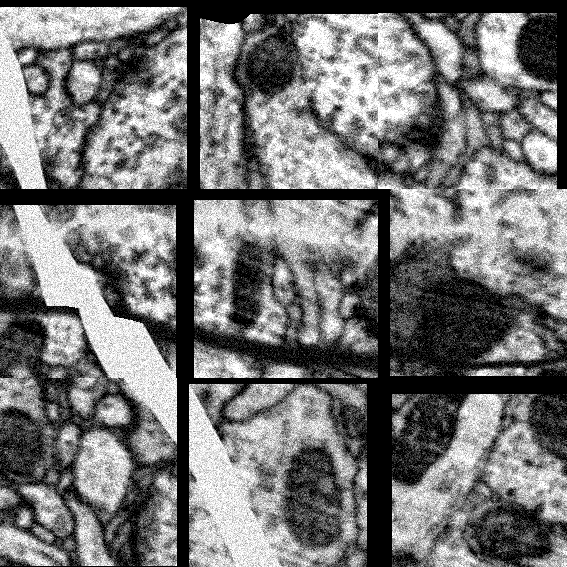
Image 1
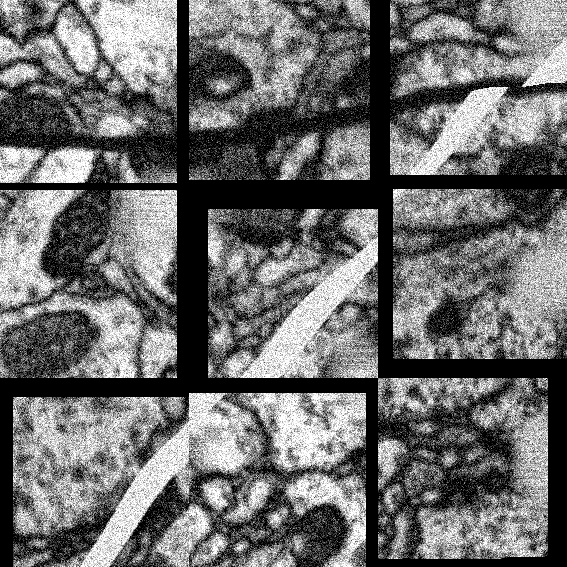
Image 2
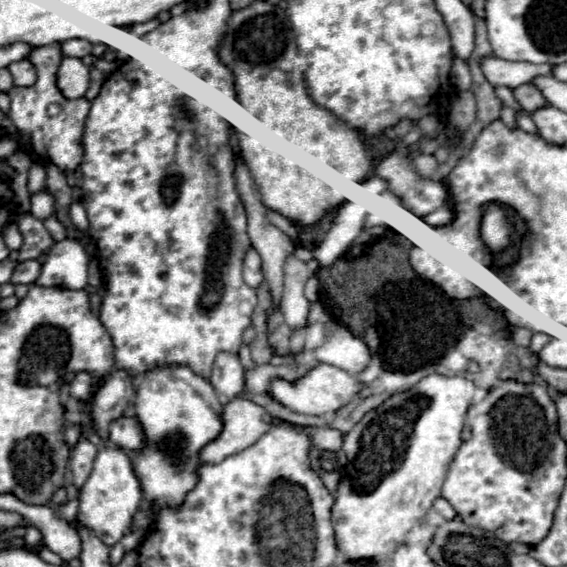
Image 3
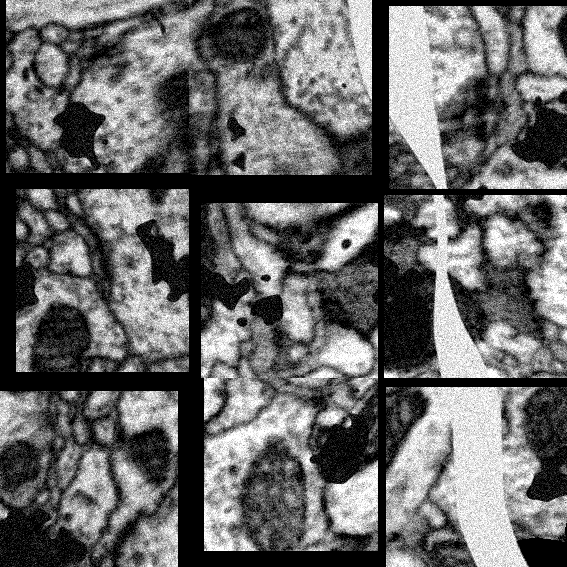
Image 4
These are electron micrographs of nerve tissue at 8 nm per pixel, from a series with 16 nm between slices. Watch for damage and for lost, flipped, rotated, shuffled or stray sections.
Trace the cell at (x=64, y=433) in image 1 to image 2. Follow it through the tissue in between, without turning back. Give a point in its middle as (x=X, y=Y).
(x=214, y=547)

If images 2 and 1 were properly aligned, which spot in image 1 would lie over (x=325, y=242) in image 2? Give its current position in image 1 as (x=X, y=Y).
(x=335, y=262)

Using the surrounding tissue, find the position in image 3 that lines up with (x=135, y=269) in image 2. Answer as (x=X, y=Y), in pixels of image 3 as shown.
(x=320, y=416)

